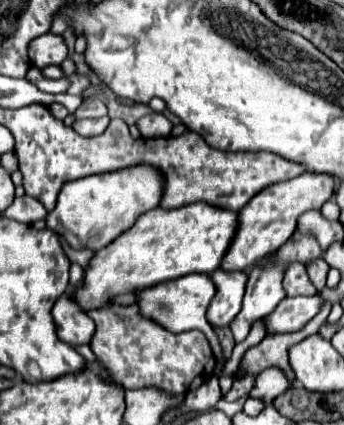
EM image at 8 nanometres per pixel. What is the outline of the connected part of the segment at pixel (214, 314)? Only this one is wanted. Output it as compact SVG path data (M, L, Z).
M216 269L210 279L214 281L218 293L208 307L206 319L212 327L228 327L242 307L242 295L248 275L246 273L226 273Z

